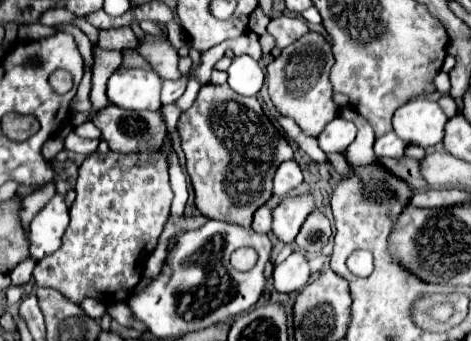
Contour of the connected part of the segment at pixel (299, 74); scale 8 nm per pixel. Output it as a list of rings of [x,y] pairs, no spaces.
[[[295,46],[283,48],[281,54],[267,66],[271,102],[283,116],[293,118],[307,136],[317,138],[323,130],[323,124],[337,116],[337,106],[333,102],[333,90],[329,82],[333,56],[285,56],[285,52],[295,52]]]

